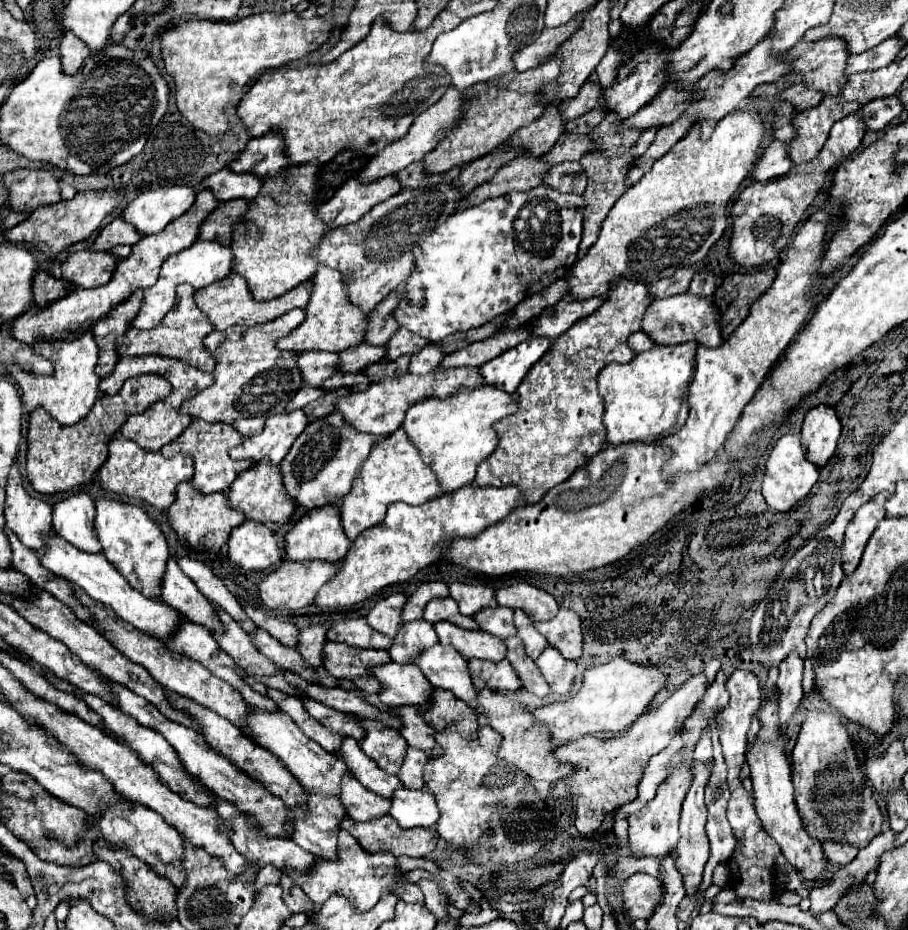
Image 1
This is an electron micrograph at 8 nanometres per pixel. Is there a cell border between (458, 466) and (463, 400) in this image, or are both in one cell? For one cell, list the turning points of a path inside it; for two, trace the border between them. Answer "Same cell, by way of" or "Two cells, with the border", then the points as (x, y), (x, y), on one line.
Same cell, by way of (462, 433)

